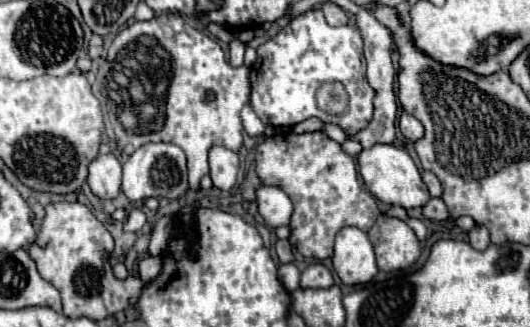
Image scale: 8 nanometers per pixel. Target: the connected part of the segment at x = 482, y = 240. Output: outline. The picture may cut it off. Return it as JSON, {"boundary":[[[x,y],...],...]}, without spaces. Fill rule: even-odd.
{"boundary":[[[476,224],[476,226],[468,232],[468,236],[470,236],[470,244],[472,244],[476,250],[486,250],[486,246],[490,244],[490,234],[488,234],[486,226]]]}

